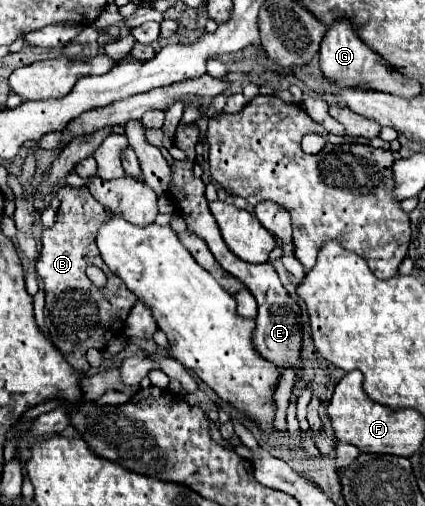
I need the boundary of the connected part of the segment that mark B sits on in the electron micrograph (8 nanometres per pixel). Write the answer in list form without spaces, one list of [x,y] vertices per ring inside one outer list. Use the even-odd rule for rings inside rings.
[[[63,185],[57,189],[57,199],[61,201],[61,207],[57,211],[57,217],[55,217],[55,225],[51,229],[45,229],[41,233],[41,255],[37,259],[37,275],[41,277],[43,281],[43,287],[45,287],[45,325],[49,329],[49,335],[51,335],[51,341],[55,343],[55,347],[63,353],[63,357],[81,373],[85,373],[89,369],[89,363],[85,359],[85,353],[87,349],[95,347],[95,349],[105,349],[107,341],[111,341],[123,327],[125,327],[125,319],[129,315],[129,311],[133,309],[133,305],[137,303],[137,297],[123,285],[123,281],[119,281],[119,277],[115,275],[113,279],[113,273],[107,269],[107,265],[103,263],[99,251],[97,251],[97,245],[95,245],[95,235],[97,235],[97,229],[99,225],[103,223],[105,219],[105,207],[95,201],[95,197],[87,191],[87,187],[71,187],[71,185]],[[89,265],[97,265],[99,269],[105,271],[109,283],[99,289],[95,287],[87,275],[85,275],[85,269]]]

